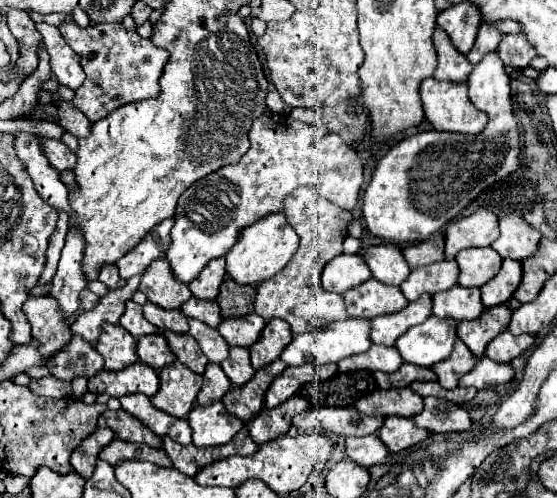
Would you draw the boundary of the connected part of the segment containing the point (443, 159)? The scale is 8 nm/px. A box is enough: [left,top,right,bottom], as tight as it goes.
[363,53,521,243]

